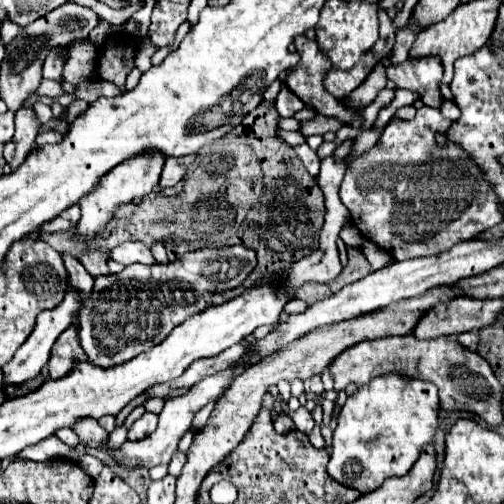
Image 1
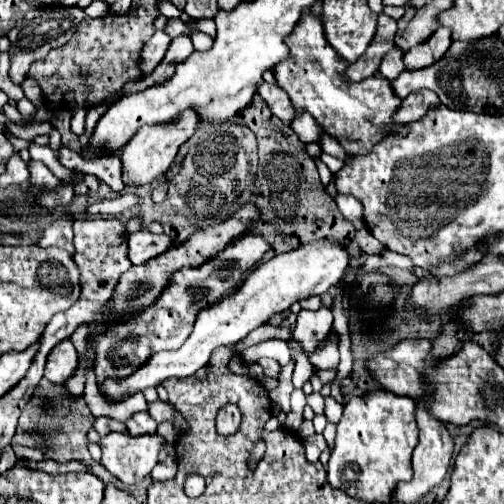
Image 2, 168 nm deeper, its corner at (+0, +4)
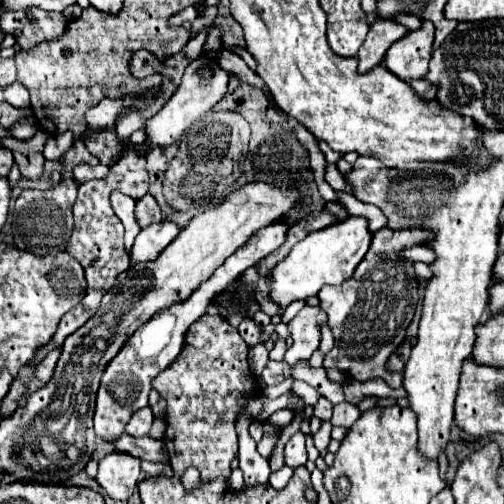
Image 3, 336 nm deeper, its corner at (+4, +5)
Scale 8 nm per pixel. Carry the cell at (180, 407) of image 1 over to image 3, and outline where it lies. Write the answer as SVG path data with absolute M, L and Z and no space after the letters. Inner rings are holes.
M107 453L99 461L97 481L105 487L107 495L113 499L129 499L139 483L141 473L141 459L129 453Z

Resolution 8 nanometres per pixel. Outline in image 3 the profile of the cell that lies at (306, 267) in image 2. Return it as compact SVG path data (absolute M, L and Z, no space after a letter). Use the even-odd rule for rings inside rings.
M347 217L343 223L335 223L327 229L309 233L303 241L299 241L291 253L279 261L267 275L267 285L271 287L269 299L279 307L287 307L291 301L307 299L317 295L323 285L339 285L355 271L355 265L363 259L371 243L371 233L367 231L367 219L363 217Z

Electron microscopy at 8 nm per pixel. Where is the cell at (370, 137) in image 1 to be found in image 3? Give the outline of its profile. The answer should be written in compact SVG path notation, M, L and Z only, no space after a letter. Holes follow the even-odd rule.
M423 79L413 81L413 91L415 91L417 97L421 97L421 99L435 99L435 87L431 87L429 83L425 83Z

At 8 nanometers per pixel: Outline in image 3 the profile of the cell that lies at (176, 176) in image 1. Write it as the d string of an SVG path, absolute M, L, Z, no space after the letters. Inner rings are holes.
M145 195L143 199L137 201L137 221L141 227L147 227L151 223L159 223L161 221L161 209L155 201L153 195Z

